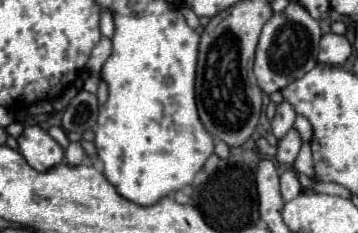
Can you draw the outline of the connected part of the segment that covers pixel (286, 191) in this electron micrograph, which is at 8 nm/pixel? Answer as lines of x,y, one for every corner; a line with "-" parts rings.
291,168
281,174
281,194
285,200
293,200
295,196
301,194
301,184
297,180
297,172

